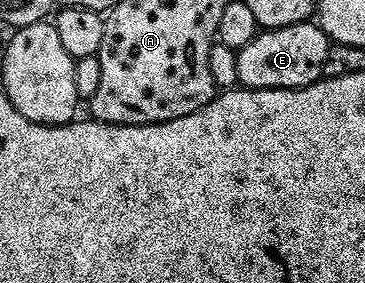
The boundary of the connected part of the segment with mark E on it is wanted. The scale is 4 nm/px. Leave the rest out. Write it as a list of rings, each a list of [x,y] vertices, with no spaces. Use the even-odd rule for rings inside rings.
[[[308,21],[292,27],[282,27],[276,31],[264,30],[243,51],[238,52],[237,73],[240,84],[252,91],[297,91],[301,87],[312,87],[323,79],[325,57],[329,57],[332,47],[331,38],[323,32],[322,27]]]

